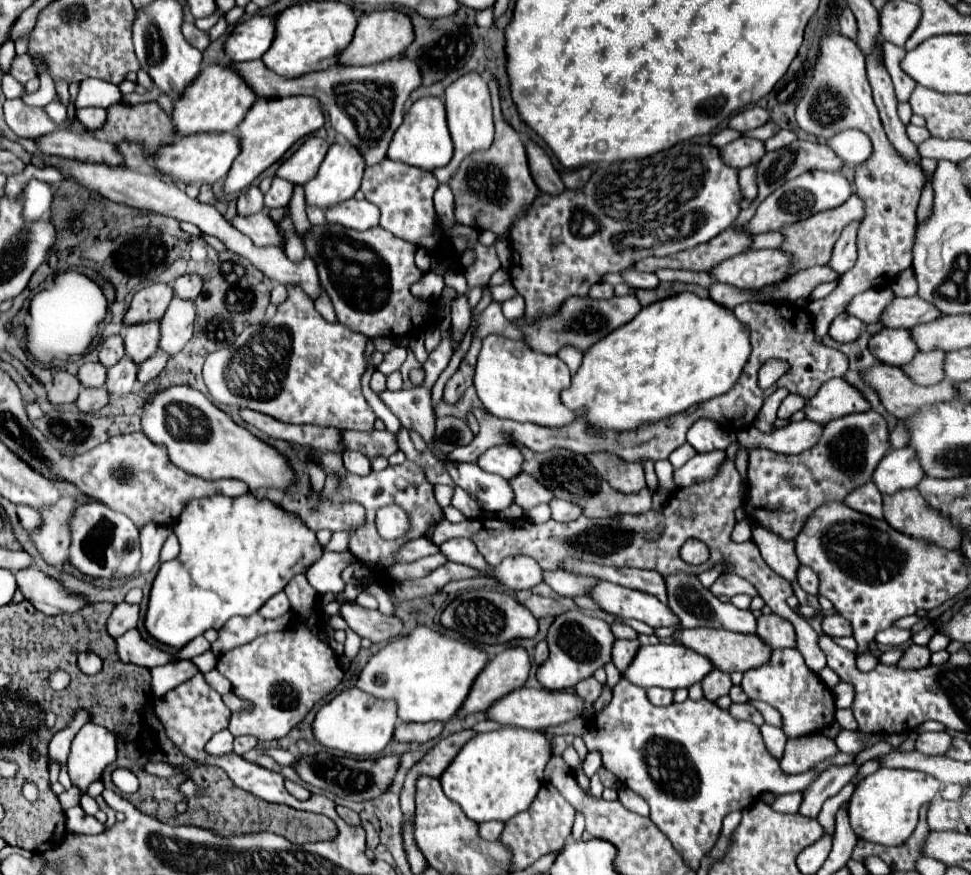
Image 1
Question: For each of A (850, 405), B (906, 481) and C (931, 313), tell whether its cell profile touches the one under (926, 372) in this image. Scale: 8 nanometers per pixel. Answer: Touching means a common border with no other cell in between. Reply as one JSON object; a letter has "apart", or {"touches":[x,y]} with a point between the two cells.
{"A":"apart","B":"apart","C":"apart"}

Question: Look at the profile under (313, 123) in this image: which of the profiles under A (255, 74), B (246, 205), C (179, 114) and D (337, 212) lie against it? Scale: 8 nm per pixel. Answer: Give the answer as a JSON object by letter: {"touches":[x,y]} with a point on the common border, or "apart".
{"A":{"touches":[295,95]},"B":{"touches":[244,189]},"C":{"touches":[245,114]},"D":"apart"}

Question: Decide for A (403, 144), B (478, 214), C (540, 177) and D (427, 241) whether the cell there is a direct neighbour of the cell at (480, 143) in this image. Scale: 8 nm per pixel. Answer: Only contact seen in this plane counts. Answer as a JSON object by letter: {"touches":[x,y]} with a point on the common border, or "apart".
{"A":{"touches":[450,136]},"B":{"touches":[493,134]},"C":"apart","D":{"touches":[436,177]}}

